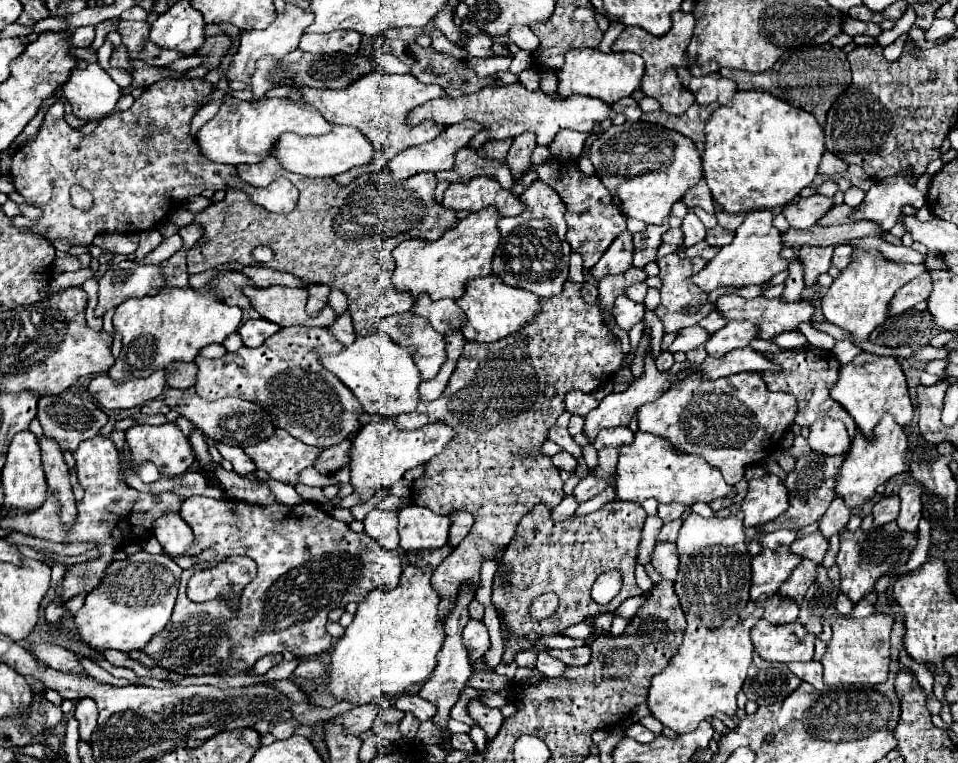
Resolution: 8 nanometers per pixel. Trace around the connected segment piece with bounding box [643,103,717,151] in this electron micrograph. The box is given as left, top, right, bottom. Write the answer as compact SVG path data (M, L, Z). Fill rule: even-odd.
M693 103L681 117L669 115L669 117L665 117L665 121L659 121L655 115L645 113L643 121L659 123L659 125L669 127L673 131L689 135L693 139L693 143L697 145L697 149L703 151L703 145L705 145L705 131L703 131L703 127L705 127L705 123L709 121L709 115L715 109L717 109L717 103L711 103L711 105L697 105L697 103Z

